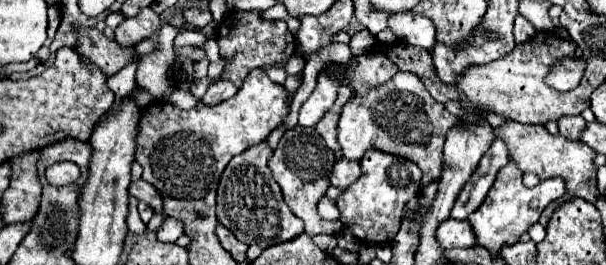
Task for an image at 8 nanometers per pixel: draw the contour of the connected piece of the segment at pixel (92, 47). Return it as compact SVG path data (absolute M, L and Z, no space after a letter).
M77 25L77 33L77 53L89 57L105 75L111 77L133 61L135 47L121 47L115 41L107 39L101 31L85 29L81 25Z

